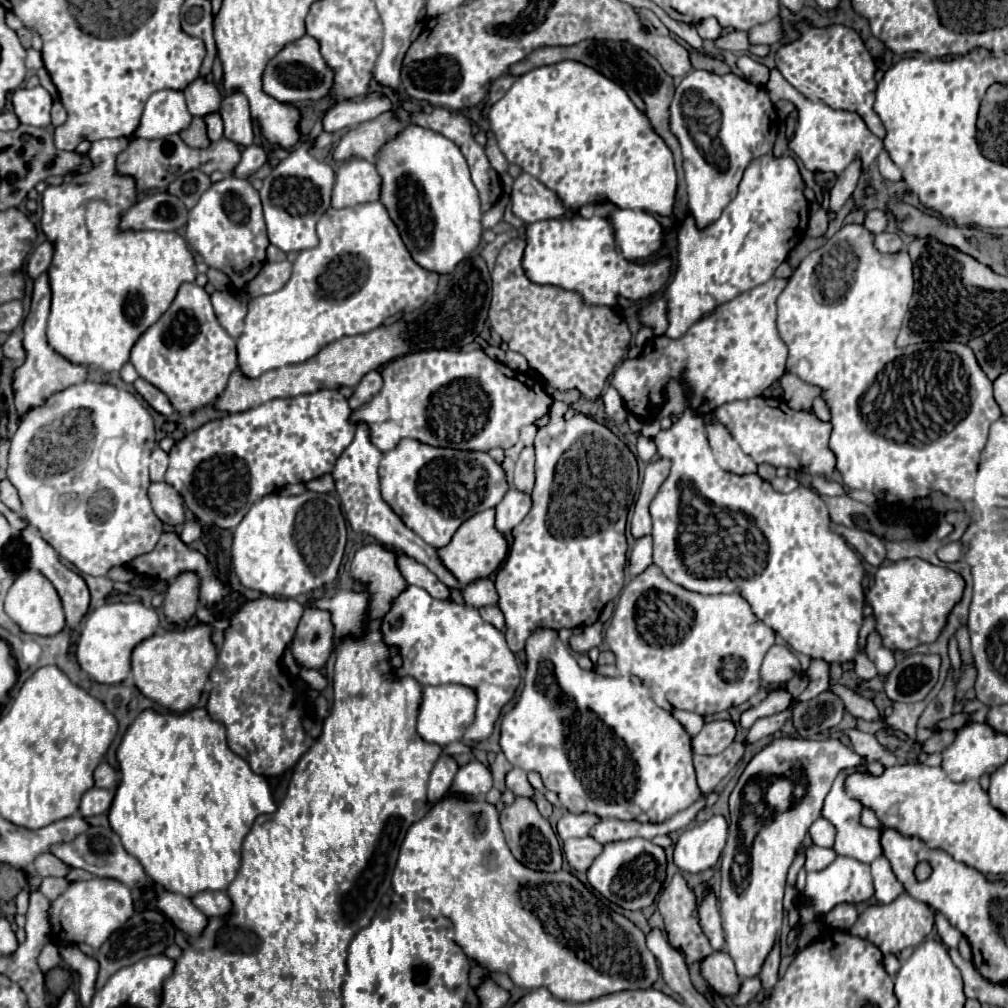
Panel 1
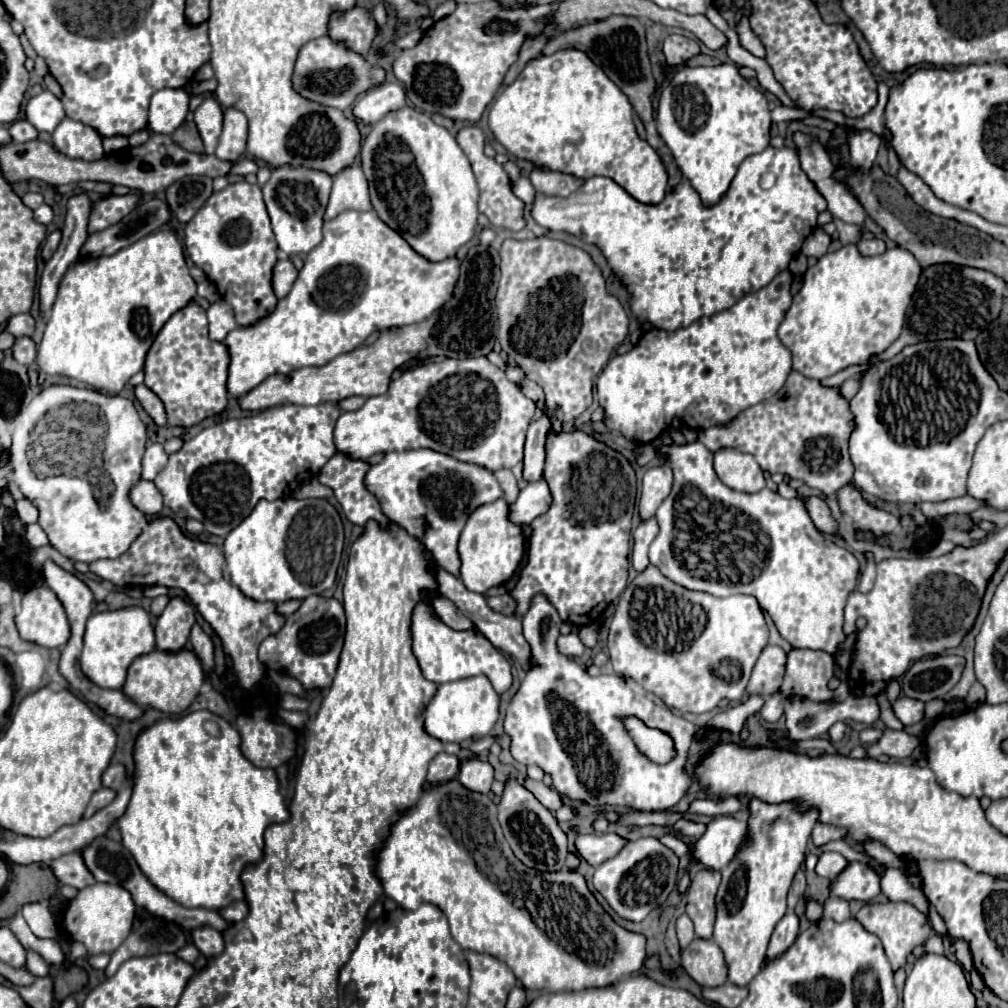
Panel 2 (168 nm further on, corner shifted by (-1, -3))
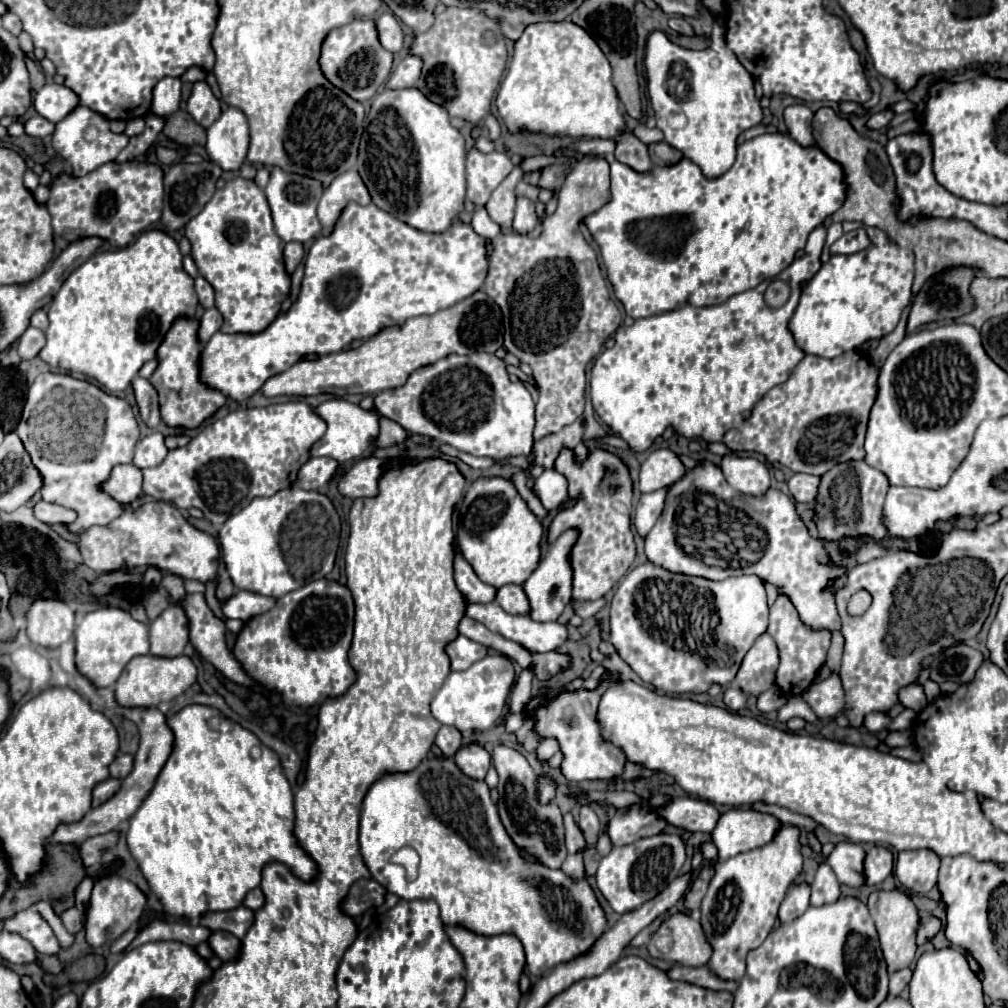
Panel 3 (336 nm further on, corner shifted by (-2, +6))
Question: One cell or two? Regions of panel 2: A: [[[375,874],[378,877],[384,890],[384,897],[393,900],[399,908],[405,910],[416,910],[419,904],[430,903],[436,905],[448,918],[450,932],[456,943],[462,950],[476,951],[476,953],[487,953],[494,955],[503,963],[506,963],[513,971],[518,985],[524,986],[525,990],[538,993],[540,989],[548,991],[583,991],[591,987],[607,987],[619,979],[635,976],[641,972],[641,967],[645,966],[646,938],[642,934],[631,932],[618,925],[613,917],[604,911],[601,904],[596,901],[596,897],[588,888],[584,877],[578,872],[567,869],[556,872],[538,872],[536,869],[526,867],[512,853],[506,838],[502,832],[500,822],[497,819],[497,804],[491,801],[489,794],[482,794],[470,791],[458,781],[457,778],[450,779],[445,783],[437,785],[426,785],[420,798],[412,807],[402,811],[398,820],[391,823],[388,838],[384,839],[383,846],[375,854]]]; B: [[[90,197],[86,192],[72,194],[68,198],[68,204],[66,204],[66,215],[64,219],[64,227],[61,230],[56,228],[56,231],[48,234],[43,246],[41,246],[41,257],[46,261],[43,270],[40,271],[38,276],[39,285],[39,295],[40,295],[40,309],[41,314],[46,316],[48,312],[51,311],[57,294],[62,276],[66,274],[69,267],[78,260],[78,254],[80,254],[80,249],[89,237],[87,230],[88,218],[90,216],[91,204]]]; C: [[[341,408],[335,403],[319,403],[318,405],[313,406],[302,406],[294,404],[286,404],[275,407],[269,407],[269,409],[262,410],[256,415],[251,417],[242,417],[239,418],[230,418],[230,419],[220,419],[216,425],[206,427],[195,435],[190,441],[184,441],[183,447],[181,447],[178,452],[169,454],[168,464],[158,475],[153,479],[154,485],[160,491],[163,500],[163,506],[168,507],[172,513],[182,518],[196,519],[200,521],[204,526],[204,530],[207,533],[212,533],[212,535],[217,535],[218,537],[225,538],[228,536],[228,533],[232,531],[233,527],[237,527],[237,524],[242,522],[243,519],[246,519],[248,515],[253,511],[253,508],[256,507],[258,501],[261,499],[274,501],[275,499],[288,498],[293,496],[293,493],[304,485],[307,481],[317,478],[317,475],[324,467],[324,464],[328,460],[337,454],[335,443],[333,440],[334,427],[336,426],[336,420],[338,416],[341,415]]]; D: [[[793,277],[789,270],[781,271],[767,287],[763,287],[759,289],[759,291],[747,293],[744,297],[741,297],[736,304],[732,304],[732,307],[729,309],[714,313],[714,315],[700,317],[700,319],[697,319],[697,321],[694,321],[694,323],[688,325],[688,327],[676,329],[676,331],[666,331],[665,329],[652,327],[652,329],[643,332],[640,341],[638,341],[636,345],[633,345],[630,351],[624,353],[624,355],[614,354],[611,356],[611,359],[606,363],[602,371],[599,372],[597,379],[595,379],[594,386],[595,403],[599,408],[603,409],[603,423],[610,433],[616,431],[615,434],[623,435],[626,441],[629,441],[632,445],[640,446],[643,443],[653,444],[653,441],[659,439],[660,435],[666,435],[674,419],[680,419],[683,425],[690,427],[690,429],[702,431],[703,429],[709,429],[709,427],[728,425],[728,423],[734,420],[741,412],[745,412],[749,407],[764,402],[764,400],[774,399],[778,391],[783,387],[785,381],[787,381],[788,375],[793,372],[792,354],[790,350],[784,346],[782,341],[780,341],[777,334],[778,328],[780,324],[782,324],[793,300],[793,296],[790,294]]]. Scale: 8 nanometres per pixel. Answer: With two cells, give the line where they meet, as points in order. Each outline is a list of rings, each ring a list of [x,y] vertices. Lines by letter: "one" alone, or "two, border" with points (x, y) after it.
A: one
B: two, border (61, 230), (60, 240), (46, 261)
C: one
D: one

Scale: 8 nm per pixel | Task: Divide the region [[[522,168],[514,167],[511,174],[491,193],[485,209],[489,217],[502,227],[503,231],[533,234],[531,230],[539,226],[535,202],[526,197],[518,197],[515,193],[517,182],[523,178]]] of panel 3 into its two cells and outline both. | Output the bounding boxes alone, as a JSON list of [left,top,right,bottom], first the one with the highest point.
[[485,167,523,231],[512,197,539,235]]

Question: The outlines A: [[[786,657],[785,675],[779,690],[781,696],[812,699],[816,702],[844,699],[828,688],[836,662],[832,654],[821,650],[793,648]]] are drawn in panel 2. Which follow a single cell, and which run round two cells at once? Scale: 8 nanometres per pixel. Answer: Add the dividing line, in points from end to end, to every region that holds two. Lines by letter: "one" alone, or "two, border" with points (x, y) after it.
A: one

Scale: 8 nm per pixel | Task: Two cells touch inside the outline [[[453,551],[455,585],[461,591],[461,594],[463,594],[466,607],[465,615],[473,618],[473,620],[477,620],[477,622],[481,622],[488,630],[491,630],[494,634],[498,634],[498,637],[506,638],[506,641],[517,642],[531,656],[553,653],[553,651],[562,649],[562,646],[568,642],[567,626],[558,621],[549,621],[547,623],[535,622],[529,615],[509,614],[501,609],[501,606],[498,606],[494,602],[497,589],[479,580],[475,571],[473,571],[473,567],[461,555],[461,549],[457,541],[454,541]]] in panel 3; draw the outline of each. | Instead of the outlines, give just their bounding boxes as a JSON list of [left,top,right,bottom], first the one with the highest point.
[[453,541,497,604],[464,599,568,656]]

